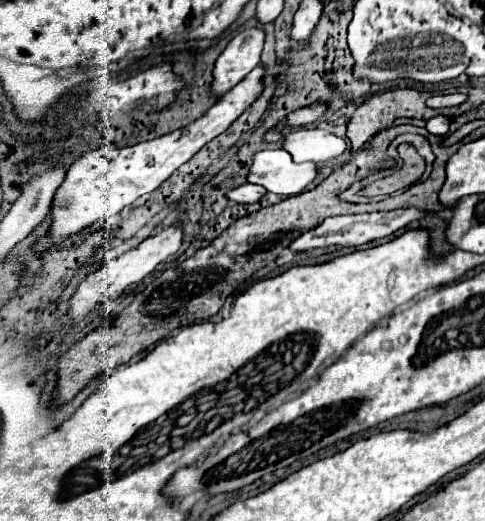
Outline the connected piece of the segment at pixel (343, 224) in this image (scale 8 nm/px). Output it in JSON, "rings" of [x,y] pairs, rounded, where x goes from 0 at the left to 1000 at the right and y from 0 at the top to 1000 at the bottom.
{"rings":[[[860,399],[806,403],[806,407],[769,407],[769,411],[732,411],[732,415],[691,415],[691,418],[666,422],[654,438],[641,438],[641,441],[625,445],[612,461],[604,461],[596,480],[600,484],[637,484],[637,480],[666,480],[666,476],[678,476],[678,472],[740,476],[740,472],[753,472],[769,461],[806,453],[819,441],[831,441],[831,438],[847,434],[860,422],[872,422],[876,415],[885,415],[885,407],[880,403],[860,403]]]}

